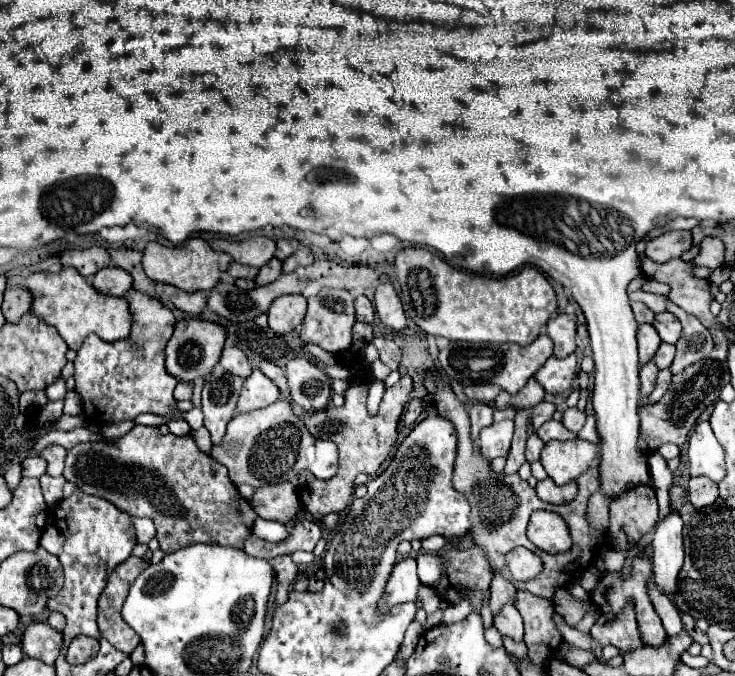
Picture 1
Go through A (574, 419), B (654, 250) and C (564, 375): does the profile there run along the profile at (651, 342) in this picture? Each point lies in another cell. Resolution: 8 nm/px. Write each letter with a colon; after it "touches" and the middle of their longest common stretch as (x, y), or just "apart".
A: apart
B: apart
C: apart

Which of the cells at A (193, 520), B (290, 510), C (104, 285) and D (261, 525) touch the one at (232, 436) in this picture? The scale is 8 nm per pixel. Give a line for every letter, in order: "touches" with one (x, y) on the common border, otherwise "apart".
A: touches (225, 466)
B: touches (274, 483)
C: apart
D: apart

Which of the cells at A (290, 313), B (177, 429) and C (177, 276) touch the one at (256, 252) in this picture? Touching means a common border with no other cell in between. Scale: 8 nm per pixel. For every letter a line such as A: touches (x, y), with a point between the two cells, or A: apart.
A: apart
B: apart
C: touches (221, 251)

